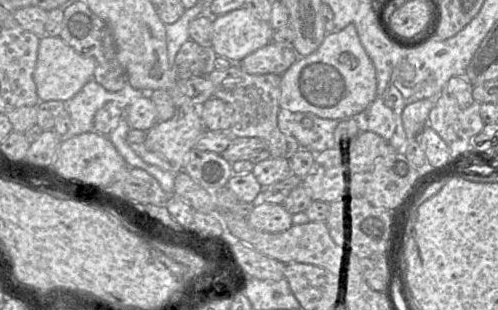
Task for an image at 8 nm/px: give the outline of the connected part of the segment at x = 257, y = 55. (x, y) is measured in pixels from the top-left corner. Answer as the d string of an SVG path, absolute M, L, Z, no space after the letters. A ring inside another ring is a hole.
M270 42L247 55L238 65L251 75L282 75L298 58L293 45L277 45Z

